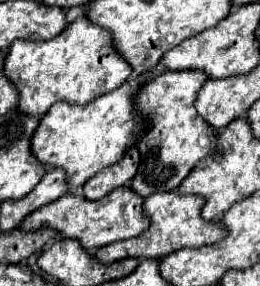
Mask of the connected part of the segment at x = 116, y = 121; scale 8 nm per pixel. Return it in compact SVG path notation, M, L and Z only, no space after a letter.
M157 66L157 70L141 74L141 78L125 82L117 90L103 94L87 106L71 106L67 102L57 102L41 118L35 134L31 136L31 154L47 168L65 170L67 192L75 192L97 172L119 162L125 150L133 146L133 136L139 136L143 132L145 126L137 124L133 118L131 94L139 88L139 84L143 84L147 78L157 76L159 72L163 72L163 66Z

